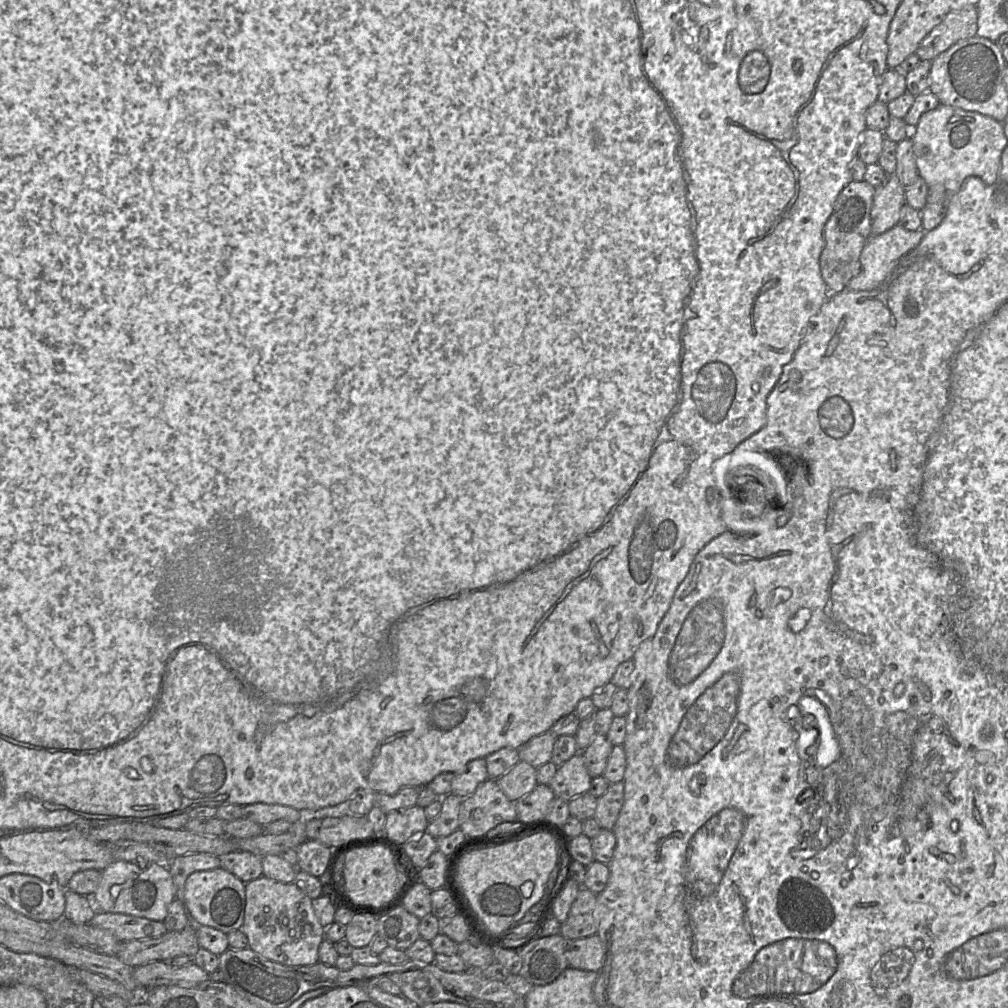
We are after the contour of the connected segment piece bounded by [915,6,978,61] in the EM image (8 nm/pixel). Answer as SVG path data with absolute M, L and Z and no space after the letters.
M976 6L949 12L921 41L915 53L920 60L932 61L958 41L975 36L977 21Z

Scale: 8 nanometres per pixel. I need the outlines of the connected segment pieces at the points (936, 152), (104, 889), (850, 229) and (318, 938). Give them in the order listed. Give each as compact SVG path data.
M939 104L920 117L918 124L911 130L911 137L918 174L927 186L943 185L946 192L956 193L964 181L971 176L980 178L988 185L996 184L999 180L1001 156L1007 145L1003 122L980 113Z
M114 861L101 871L102 876L91 900L98 911L128 914L155 921L163 921L168 905L176 898L175 885L167 866L151 863L145 867L127 862Z
M851 180L838 195L832 214L824 227L824 247L819 258L823 280L831 293L846 289L849 281L859 273L860 254L871 237L871 207L874 187L867 181Z
M262 875L245 883L245 898L245 917L240 930L247 936L251 950L286 966L307 966L319 962L318 950L325 939L325 928L315 914L312 899L294 883L282 883Z

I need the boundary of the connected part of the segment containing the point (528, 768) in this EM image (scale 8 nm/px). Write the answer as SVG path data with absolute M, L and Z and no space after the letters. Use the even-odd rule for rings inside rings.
M519 761L496 781L499 788L511 801L517 801L528 795L538 785L536 768L522 761Z

